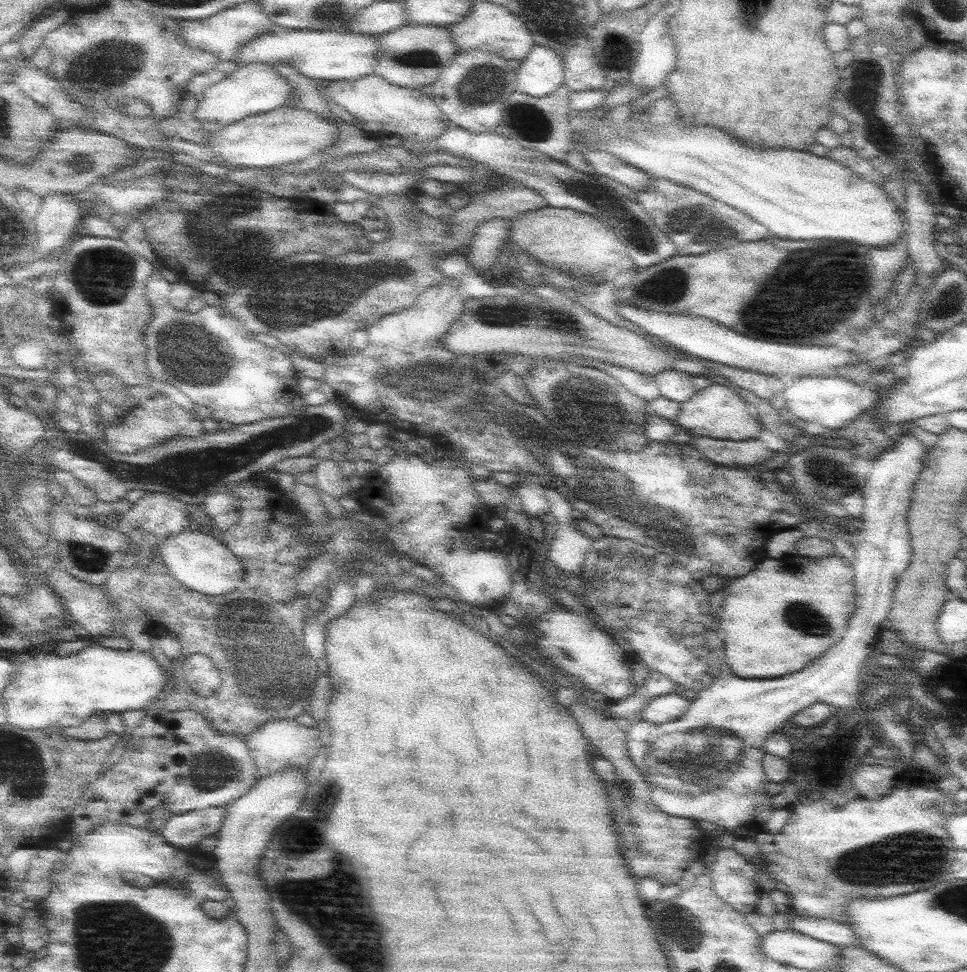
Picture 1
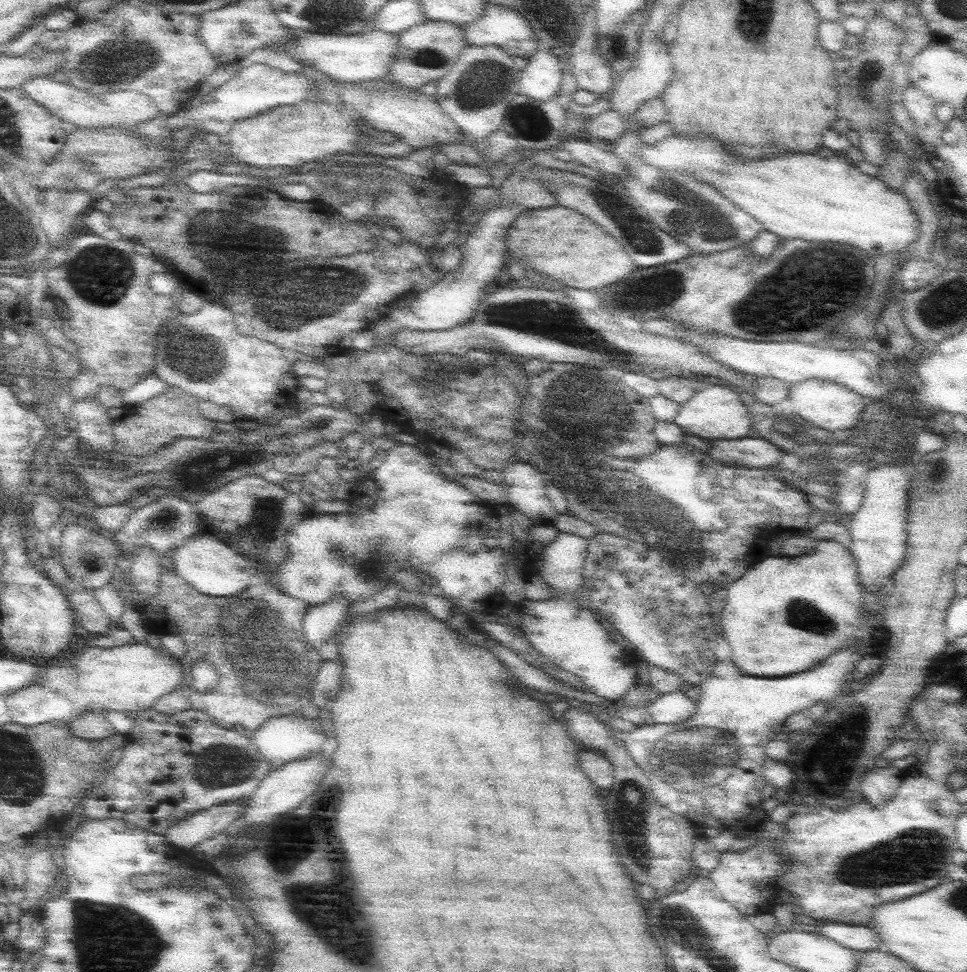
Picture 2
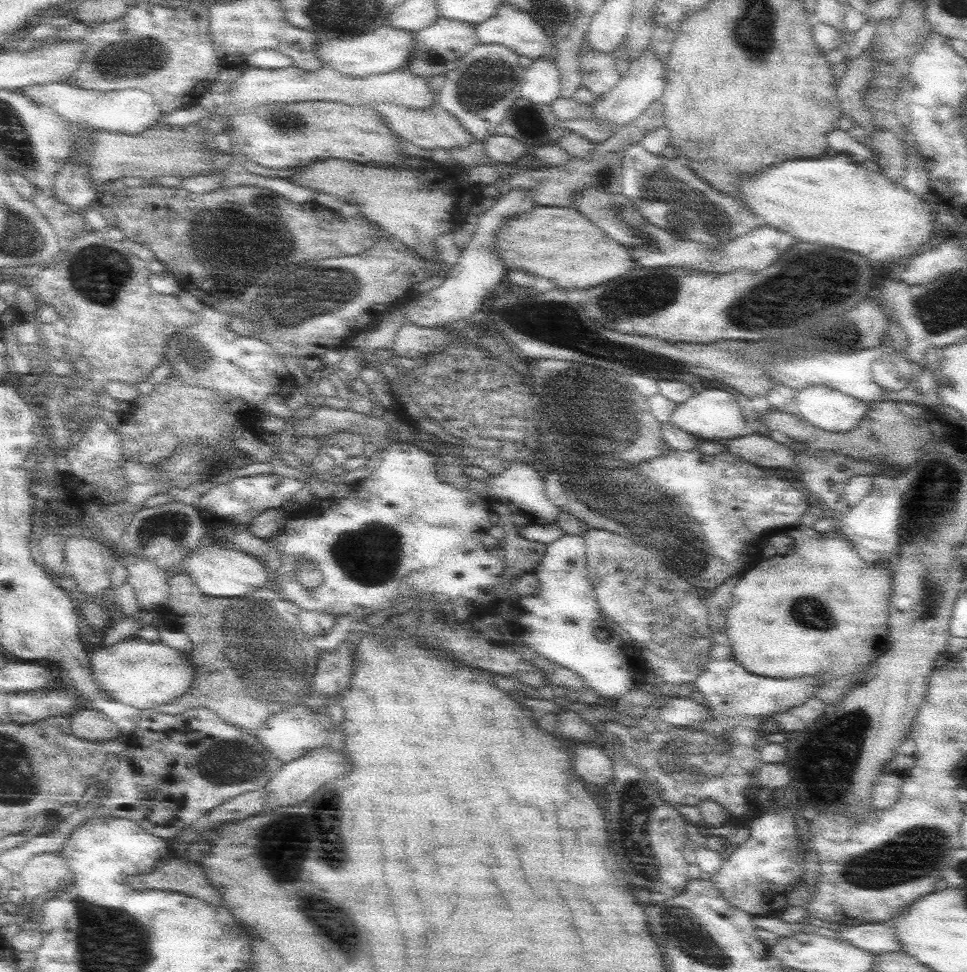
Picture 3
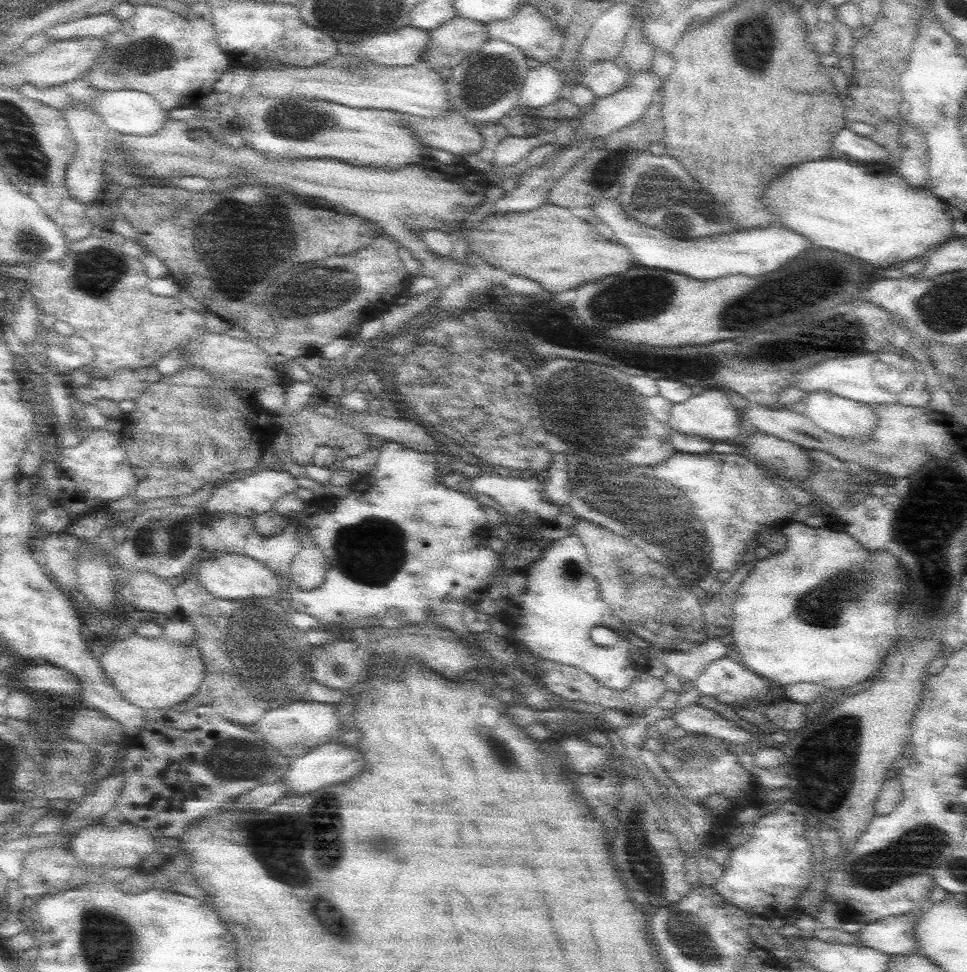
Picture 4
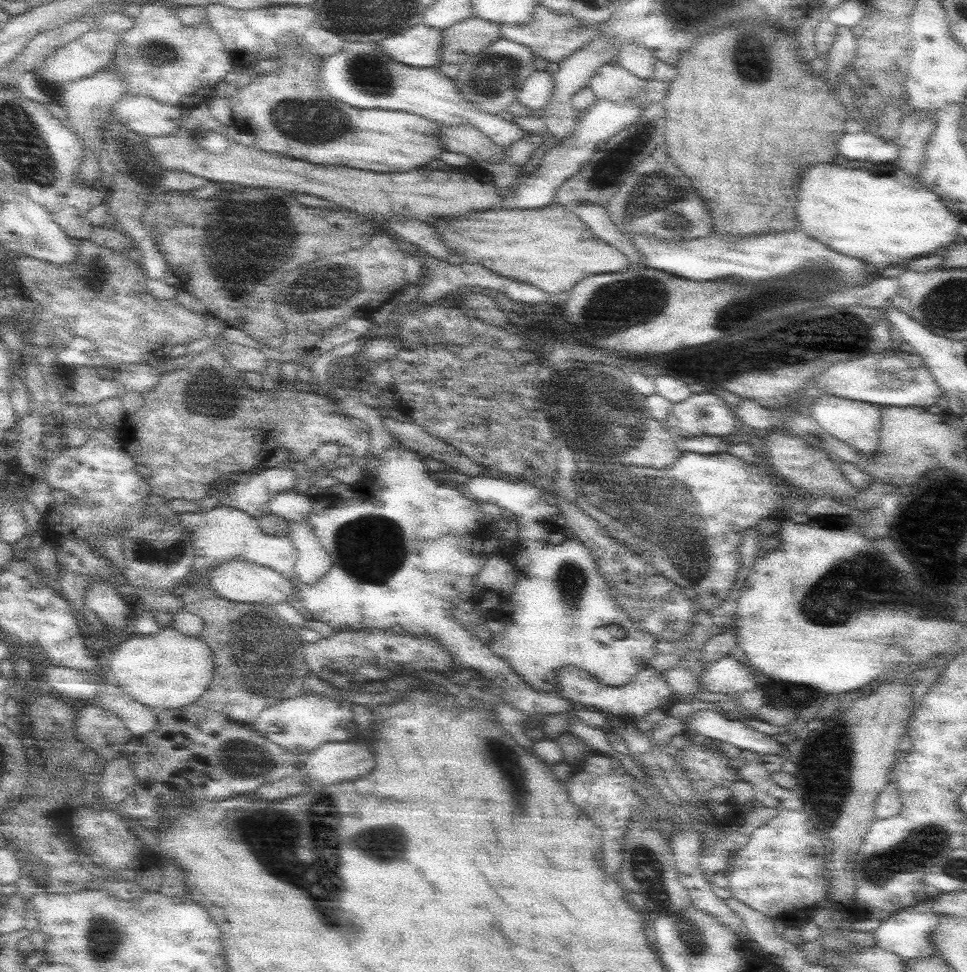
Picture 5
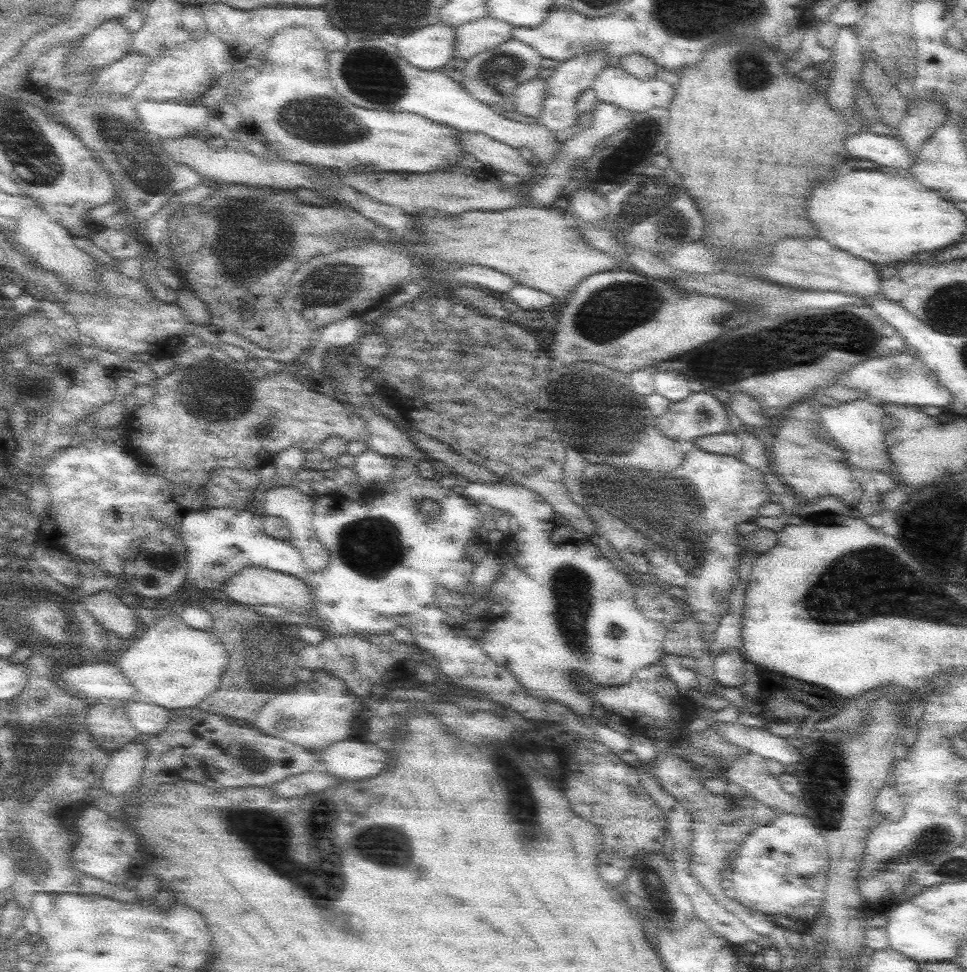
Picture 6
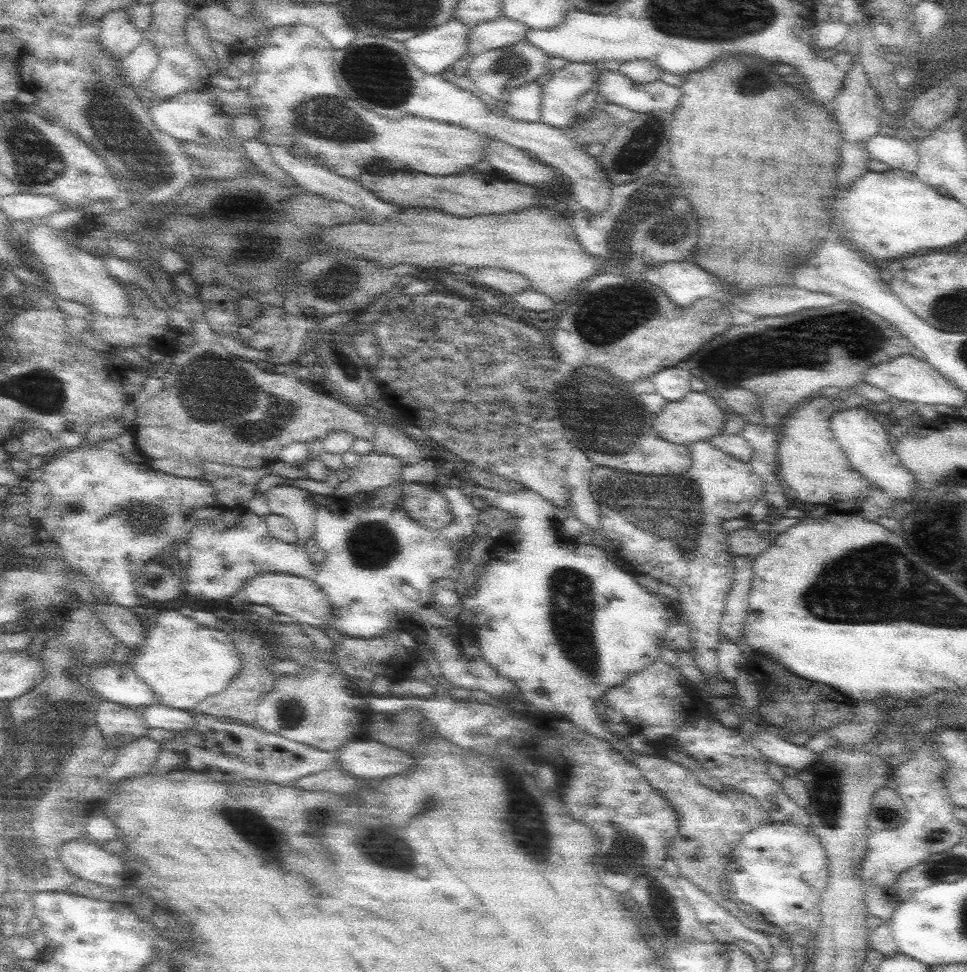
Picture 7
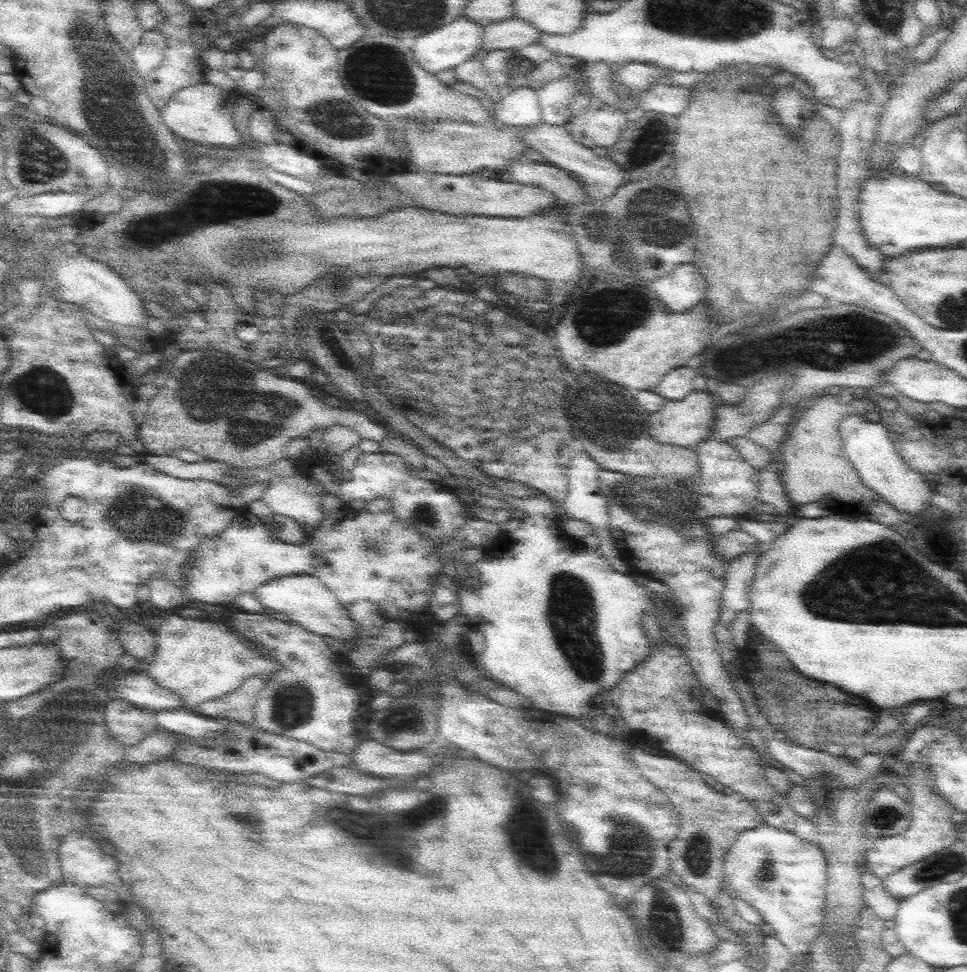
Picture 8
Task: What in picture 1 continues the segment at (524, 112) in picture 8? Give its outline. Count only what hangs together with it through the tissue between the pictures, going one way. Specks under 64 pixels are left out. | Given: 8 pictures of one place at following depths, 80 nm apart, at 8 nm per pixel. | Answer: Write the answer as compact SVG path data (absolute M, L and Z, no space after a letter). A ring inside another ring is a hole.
M535 44L517 71L518 91L544 98L565 83L564 59L552 48Z

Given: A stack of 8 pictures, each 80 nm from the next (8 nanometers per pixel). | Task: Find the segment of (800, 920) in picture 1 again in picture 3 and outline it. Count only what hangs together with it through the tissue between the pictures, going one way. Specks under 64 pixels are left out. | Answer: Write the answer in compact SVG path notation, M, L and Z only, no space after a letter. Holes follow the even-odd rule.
M887 921L881 923L864 923L860 926L848 926L838 930L840 939L846 940L854 947L874 955L900 951L900 939L897 932Z

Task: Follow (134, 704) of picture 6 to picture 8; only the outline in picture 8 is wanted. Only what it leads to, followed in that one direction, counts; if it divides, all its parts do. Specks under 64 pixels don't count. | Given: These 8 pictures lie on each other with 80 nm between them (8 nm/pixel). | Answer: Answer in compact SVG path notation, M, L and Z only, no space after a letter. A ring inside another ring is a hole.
M182 706L176 710L159 710L155 712L157 723L173 733L180 733L189 738L212 738L220 736L224 732L224 722L212 720L206 716L198 716L186 707Z

